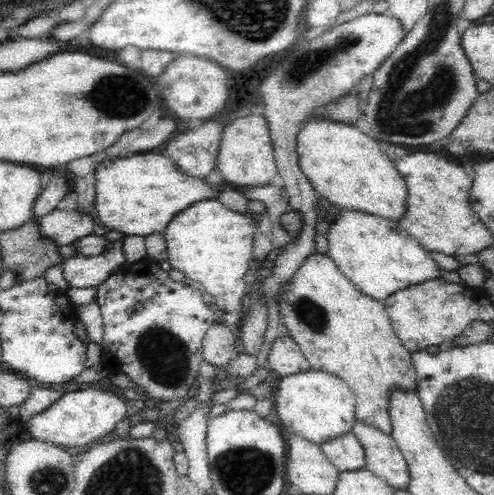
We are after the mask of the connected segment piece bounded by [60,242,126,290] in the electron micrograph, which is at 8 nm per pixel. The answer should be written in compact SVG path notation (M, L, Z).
M120 242L114 244L109 253L98 256L73 255L61 262L64 282L67 288L88 288L102 284L110 274L122 265L125 258L120 252Z

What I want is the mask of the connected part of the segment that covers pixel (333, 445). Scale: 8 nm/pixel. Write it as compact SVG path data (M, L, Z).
M352 431L328 439L319 447L338 472L365 466L364 449Z

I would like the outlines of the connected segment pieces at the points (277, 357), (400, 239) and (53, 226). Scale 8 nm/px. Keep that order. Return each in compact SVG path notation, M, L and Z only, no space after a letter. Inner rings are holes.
M280 333L272 342L266 364L282 377L311 368L299 344L285 333Z
M339 208L329 224L325 237L328 240L327 255L338 265L342 274L358 287L358 290L370 295L373 299L383 301L389 294L401 288L440 277L440 268L430 256L429 250L423 247L417 238L408 234L406 230L402 230L396 221L391 221L378 214Z
M51 210L37 219L37 229L42 238L51 240L57 246L70 245L80 236L90 235L94 226L93 214L78 214L73 210Z

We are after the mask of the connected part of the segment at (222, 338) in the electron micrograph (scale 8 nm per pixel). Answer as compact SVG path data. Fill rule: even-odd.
M214 323L210 326L206 337L202 339L202 358L208 364L222 367L234 361L234 337L226 324Z

